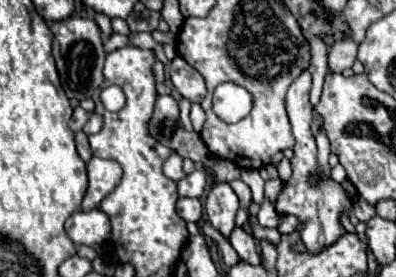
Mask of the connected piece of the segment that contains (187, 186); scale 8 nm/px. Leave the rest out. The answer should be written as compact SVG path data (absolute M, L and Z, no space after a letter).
M198 166L192 174L184 176L178 182L178 194L180 196L192 196L192 198L200 198L206 190L206 172L202 166Z

